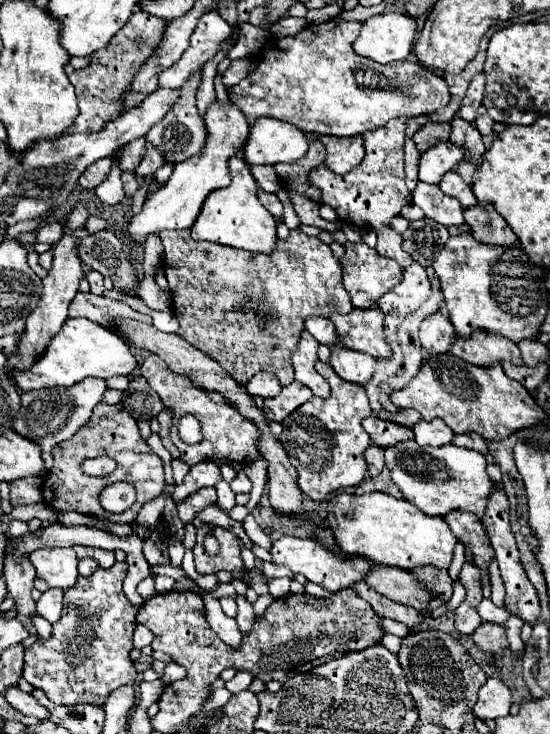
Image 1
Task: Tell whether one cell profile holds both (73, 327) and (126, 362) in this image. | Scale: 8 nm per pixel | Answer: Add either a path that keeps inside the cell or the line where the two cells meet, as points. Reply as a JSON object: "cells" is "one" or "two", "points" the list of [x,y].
{"cells":"one","points":[[96,349]]}

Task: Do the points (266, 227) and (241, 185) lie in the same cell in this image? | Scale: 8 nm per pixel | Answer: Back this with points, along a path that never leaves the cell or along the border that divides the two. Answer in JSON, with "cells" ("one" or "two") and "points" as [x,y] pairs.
{"cells":"one","points":[[240,210]]}

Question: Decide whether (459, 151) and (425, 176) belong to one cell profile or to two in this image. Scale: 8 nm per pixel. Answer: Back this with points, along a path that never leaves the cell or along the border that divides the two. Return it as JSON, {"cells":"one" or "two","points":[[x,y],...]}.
{"cells":"one","points":[[440,168]]}

